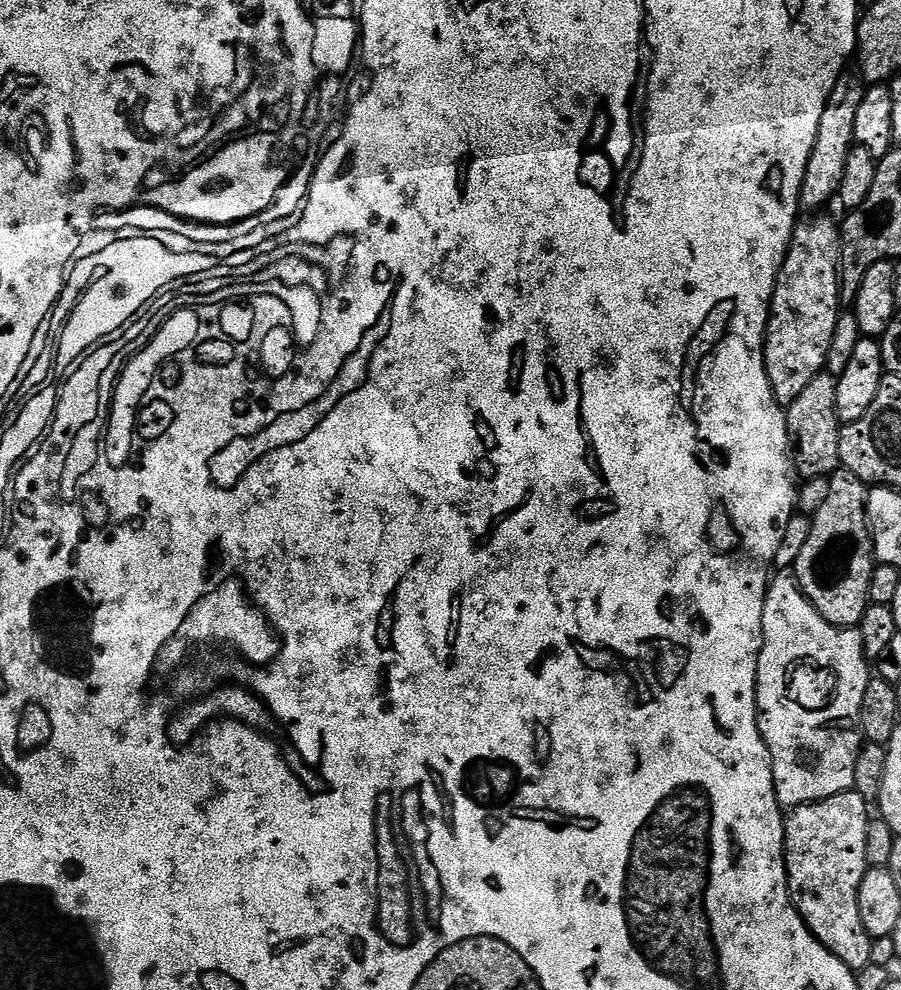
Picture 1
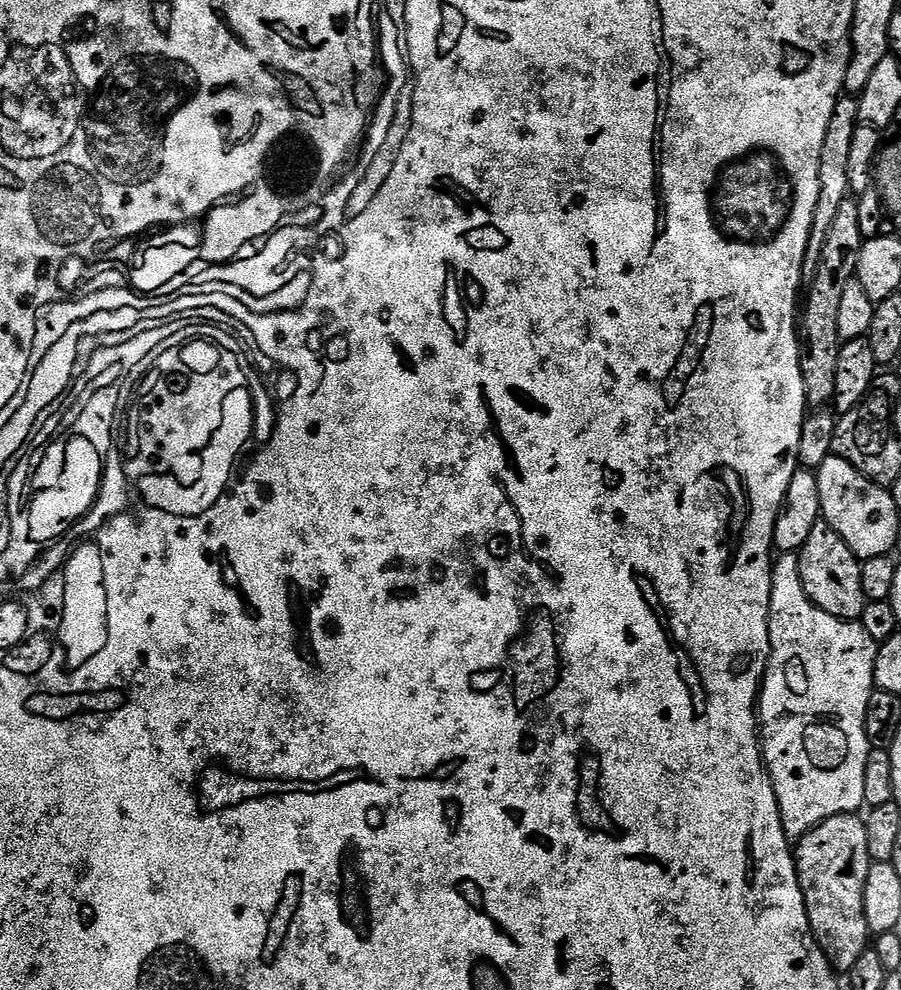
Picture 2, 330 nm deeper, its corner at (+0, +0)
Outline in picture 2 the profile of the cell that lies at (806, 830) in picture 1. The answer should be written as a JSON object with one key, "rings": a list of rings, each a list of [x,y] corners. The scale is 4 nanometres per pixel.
{"rings":[[[856,814],[830,818],[800,837],[794,855],[812,936],[833,969],[846,974],[870,948],[862,894],[866,890],[866,874],[870,874],[873,861],[866,850],[864,820]]]}

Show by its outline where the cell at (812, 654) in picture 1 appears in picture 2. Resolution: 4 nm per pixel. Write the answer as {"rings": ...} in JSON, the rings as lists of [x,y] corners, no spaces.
{"rings":[[[785,552],[772,565],[772,585],[770,586],[770,610],[768,611],[768,629],[770,630],[770,646],[768,666],[764,670],[764,679],[758,697],[758,731],[762,741],[764,767],[774,786],[774,794],[778,798],[778,810],[782,818],[782,830],[788,835],[789,841],[799,841],[811,828],[816,828],[835,816],[850,816],[859,813],[865,807],[864,784],[866,779],[866,758],[869,754],[866,738],[866,702],[870,702],[874,691],[874,658],[878,641],[870,638],[859,622],[839,620],[826,614],[812,603],[802,586],[800,577],[800,558],[795,552]]]}

